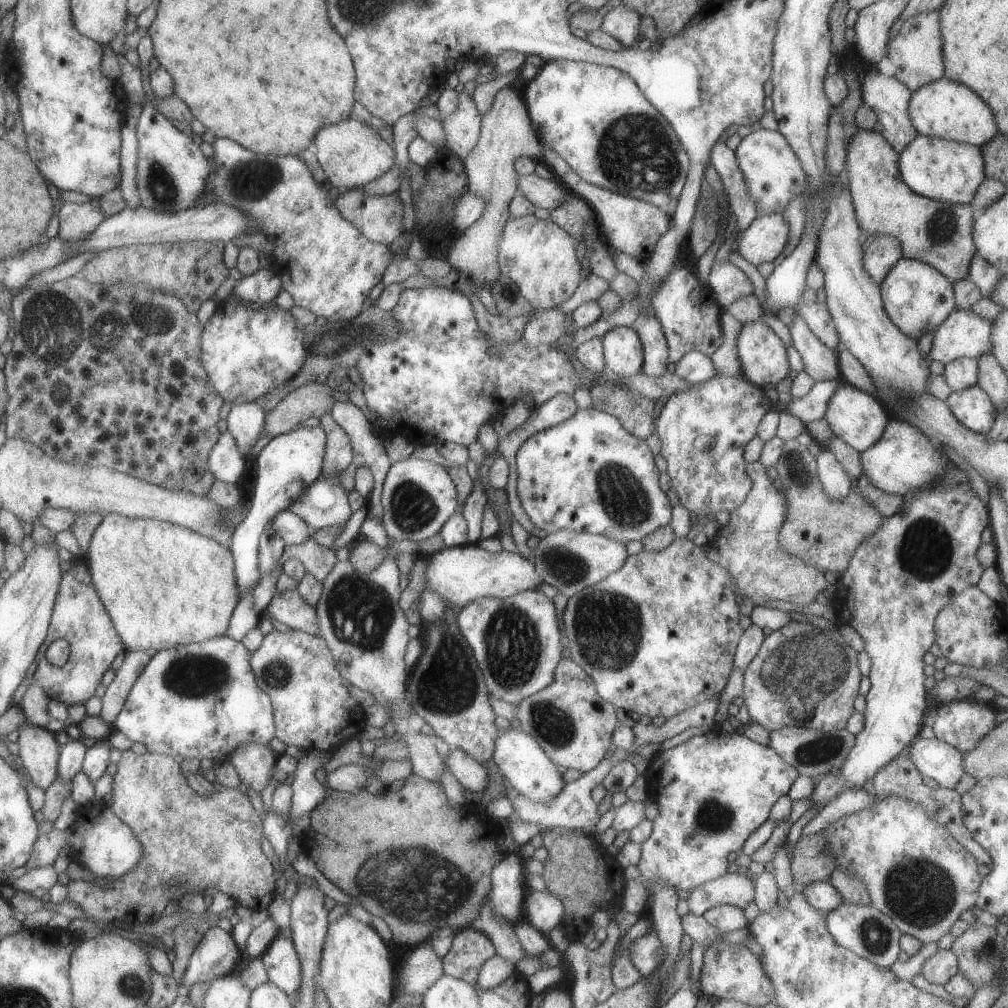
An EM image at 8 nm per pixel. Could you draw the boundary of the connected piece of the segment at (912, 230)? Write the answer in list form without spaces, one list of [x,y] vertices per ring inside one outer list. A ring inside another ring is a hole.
[[[858,130],[851,140],[846,141],[844,169],[851,194],[851,204],[863,236],[887,234],[897,238],[897,242],[901,244],[902,256],[932,266],[951,283],[967,276],[969,260],[976,253],[972,237],[974,216],[971,205],[949,204],[915,194],[901,178],[897,152],[887,144],[879,130]]]

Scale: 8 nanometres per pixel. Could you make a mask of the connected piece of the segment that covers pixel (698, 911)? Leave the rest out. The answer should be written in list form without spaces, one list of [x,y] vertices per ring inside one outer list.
[[[737,872],[725,873],[690,890],[686,901],[689,913],[699,916],[721,904],[744,909],[749,902],[754,902],[754,886],[751,879]]]

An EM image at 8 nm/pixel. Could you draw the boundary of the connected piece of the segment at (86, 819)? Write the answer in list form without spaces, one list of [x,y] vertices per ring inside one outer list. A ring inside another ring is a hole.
[[[94,800],[85,806],[77,805],[77,818],[71,828],[60,831],[53,828],[48,833],[40,834],[33,842],[32,853],[23,864],[23,869],[29,872],[34,867],[52,866],[61,846],[69,846],[73,862],[80,862],[81,866],[92,872],[95,877],[107,880],[119,878],[125,872],[129,872],[141,857],[141,846],[133,831],[101,800]]]

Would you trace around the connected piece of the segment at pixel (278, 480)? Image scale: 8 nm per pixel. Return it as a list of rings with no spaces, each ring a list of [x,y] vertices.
[[[318,425],[315,427],[297,426],[289,432],[278,434],[267,442],[256,456],[255,485],[249,502],[247,516],[234,528],[228,546],[233,558],[233,574],[237,582],[239,598],[253,588],[259,578],[257,570],[258,540],[265,524],[281,510],[301,496],[301,492],[321,475],[323,452],[325,452],[325,432]]]

